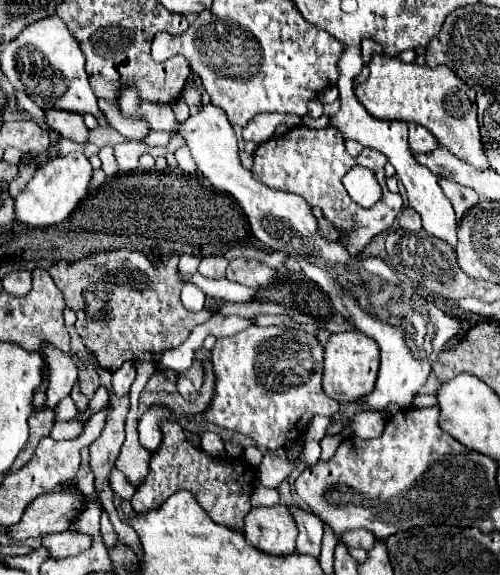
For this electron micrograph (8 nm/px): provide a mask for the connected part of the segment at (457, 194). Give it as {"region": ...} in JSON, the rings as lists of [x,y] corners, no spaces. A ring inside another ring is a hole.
{"region":[[[439,180],[439,184],[455,208],[457,222],[461,222],[463,216],[479,202],[479,196],[475,192],[469,192],[469,188],[461,188],[459,184],[453,184],[451,180]]]}

